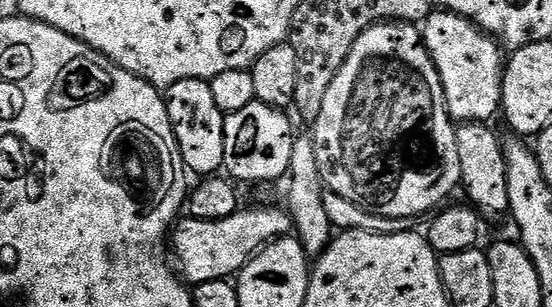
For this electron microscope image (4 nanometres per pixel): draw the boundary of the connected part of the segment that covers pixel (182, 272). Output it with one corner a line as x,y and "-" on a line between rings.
283,207
252,208
249,212
244,211
238,210
226,218
217,220
184,218
177,228
175,225
170,236
170,248
172,240
179,275
189,285
235,277
267,244
293,231
292,217

